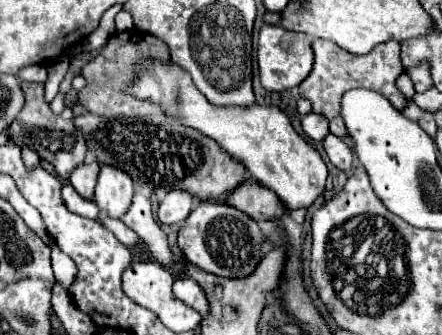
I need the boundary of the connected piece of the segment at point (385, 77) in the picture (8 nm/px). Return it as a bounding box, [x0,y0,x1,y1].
[298,39,406,139]

